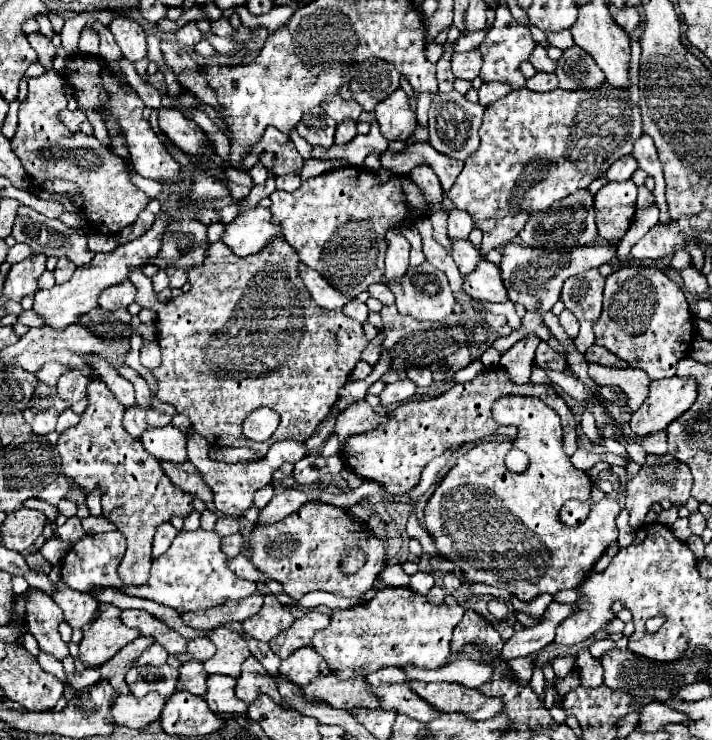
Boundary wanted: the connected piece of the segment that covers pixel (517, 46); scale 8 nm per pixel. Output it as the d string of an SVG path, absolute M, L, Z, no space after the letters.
M500 5L495 13L493 26L479 46L484 58L480 78L484 82L506 82L512 90L520 90L526 84L526 78L520 72L520 64L530 58L532 50L536 48L536 42L528 30L528 24L518 24L512 18L512 14L507 14L507 8L504 5Z

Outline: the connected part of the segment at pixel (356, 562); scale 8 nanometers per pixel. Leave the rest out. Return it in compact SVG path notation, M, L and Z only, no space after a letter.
M348 552L342 556L342 572L344 574L354 574L366 564L366 556L362 552Z

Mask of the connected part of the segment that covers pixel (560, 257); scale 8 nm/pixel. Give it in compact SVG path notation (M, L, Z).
M506 244L502 250L500 260L500 276L508 290L508 298L514 304L522 304L526 310L546 314L560 298L562 284L566 278L586 272L590 268L598 268L610 262L614 256L614 244L608 246L578 246L578 248L560 248L560 250L546 250L546 248L528 248L522 244Z

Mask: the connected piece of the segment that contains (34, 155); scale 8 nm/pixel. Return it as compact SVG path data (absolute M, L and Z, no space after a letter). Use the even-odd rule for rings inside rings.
M50 70L38 78L28 80L28 98L20 104L18 130L12 138L12 150L20 158L32 182L44 180L72 180L80 188L82 210L100 234L116 234L122 228L136 222L138 214L146 208L150 198L138 190L128 174L126 162L116 156L108 146L78 132L70 132L60 120L58 112L66 108L66 96L62 92L64 80Z

